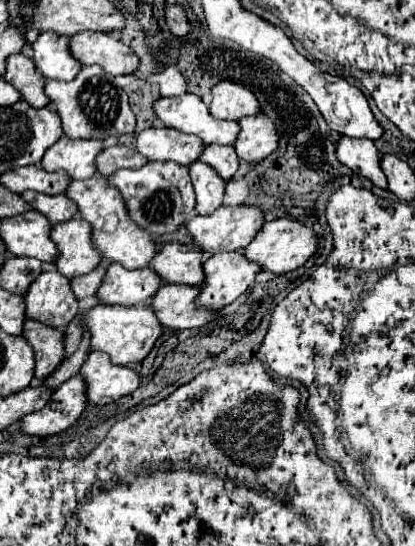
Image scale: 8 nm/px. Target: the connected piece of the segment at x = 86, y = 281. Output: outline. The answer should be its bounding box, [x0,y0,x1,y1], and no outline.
[71,263,107,299]

